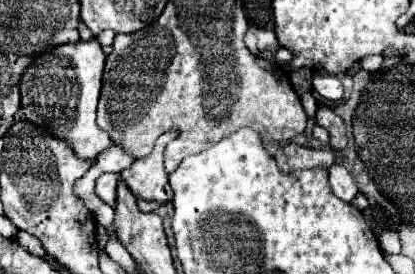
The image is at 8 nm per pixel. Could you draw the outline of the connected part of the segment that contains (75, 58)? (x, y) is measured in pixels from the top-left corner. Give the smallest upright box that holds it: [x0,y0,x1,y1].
[19,38,111,162]

